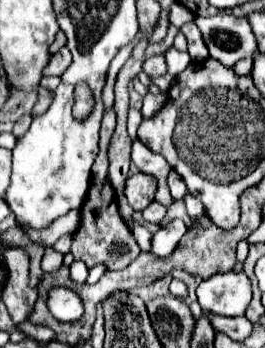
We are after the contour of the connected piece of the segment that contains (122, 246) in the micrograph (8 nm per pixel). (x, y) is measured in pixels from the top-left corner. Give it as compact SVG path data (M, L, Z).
M110 107L102 119L100 153L92 165L92 185L90 185L88 197L84 199L82 209L80 209L80 225L78 225L76 233L72 235L74 241L72 241L70 253L74 255L74 259L82 259L88 265L88 269L92 269L98 263L104 263L108 269L122 269L142 253L132 231L128 229L128 225L124 223L124 219L118 213L116 193L108 181L108 145L110 145L114 127L116 127L116 113L114 113L114 107Z

